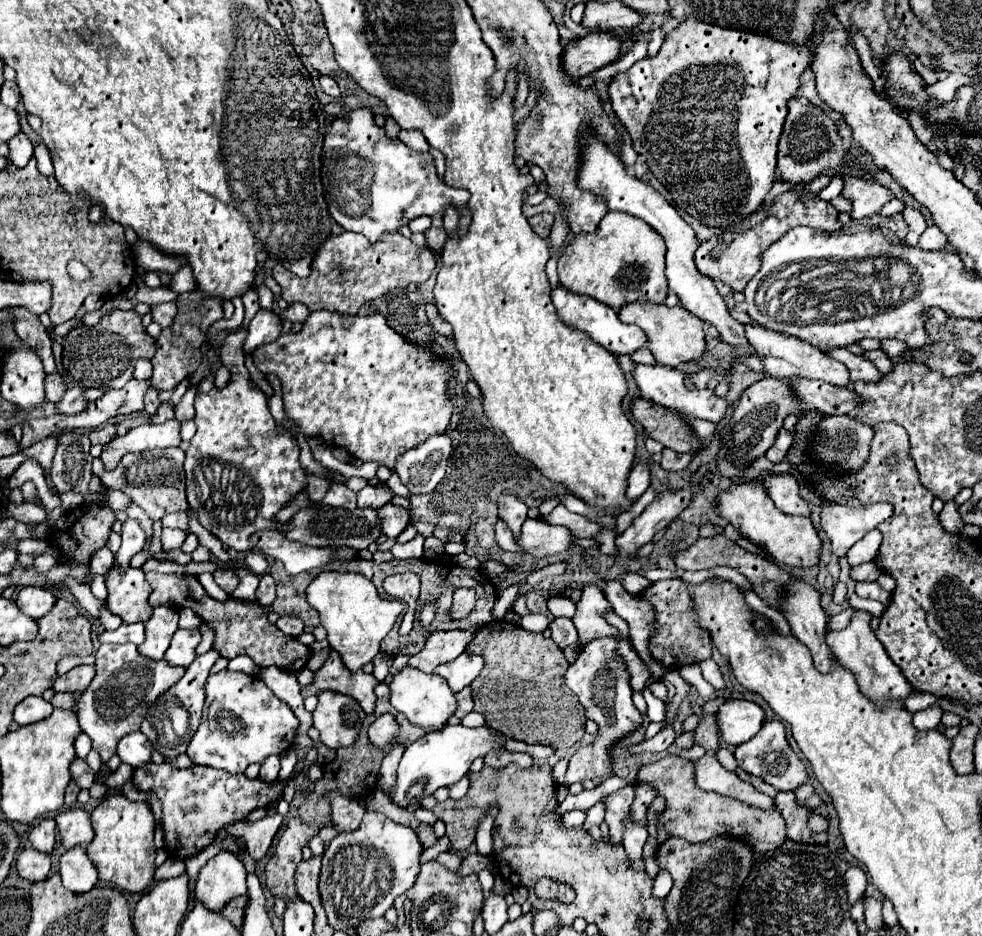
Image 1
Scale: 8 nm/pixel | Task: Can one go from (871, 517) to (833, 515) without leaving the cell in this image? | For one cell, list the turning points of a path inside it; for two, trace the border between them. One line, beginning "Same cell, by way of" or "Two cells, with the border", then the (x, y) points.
Same cell, by way of (850, 523)

